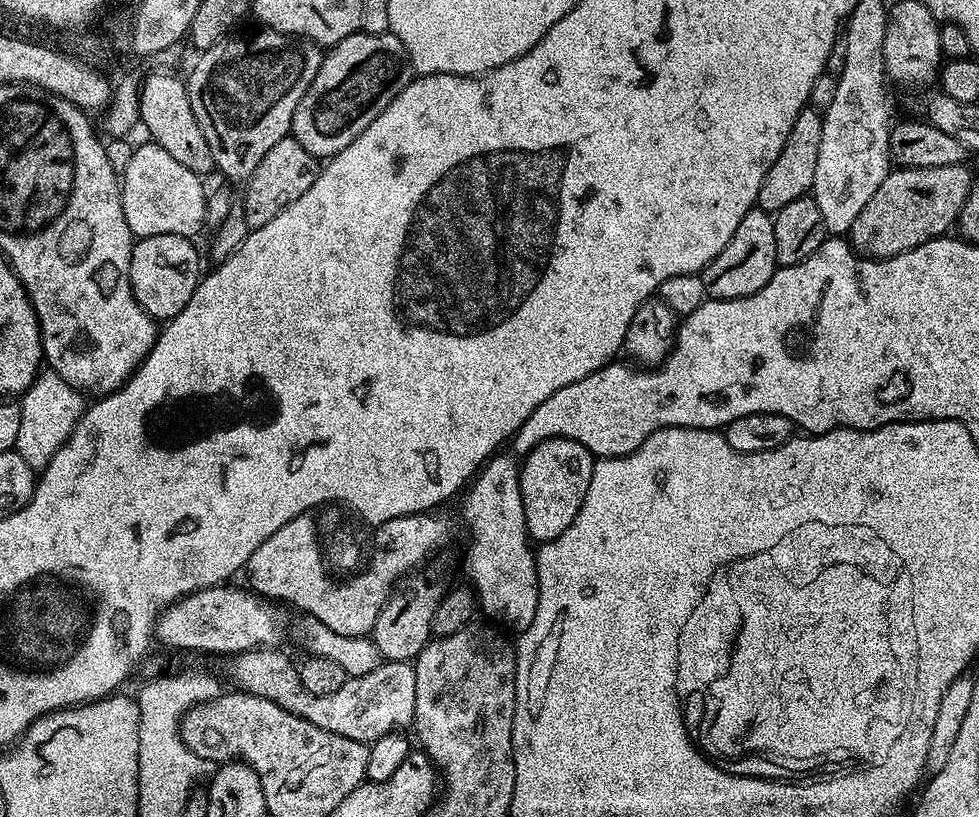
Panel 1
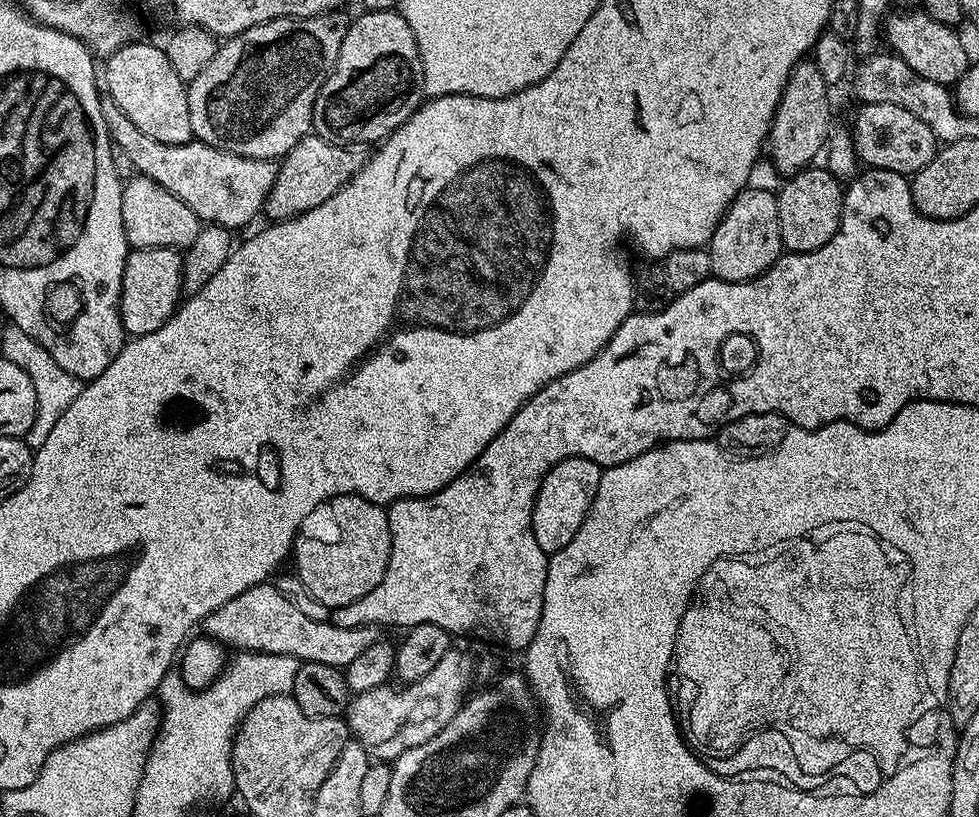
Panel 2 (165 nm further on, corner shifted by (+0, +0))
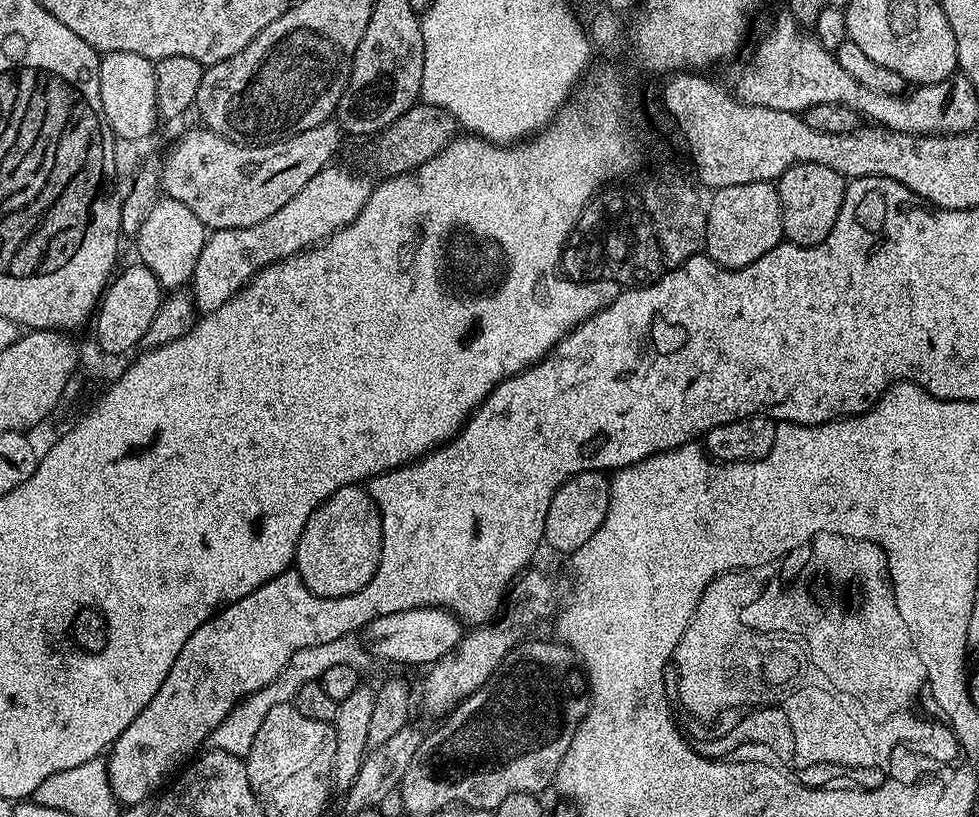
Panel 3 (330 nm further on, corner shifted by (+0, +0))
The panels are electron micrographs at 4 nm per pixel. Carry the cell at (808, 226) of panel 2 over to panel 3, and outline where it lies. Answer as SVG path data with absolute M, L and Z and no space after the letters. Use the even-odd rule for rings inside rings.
M795 164L780 175L778 187L784 240L800 248L822 243L830 234L830 230L834 230L834 222L838 222L838 214L844 201L845 177L830 170L830 166Z

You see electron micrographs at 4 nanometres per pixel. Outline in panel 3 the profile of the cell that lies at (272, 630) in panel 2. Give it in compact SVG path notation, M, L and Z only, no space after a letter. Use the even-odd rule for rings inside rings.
M415 608L374 618L374 622L363 629L362 640L375 659L377 656L380 660L393 660L396 664L431 666L456 649L465 634L465 625L456 613L446 608Z

